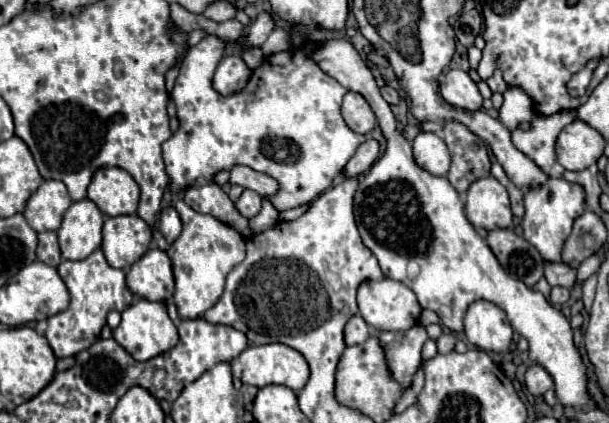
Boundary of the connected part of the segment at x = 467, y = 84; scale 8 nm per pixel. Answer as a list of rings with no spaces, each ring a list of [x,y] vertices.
[[[450,70],[440,86],[442,98],[458,108],[464,110],[480,110],[482,108],[482,94],[474,80],[464,70]]]

